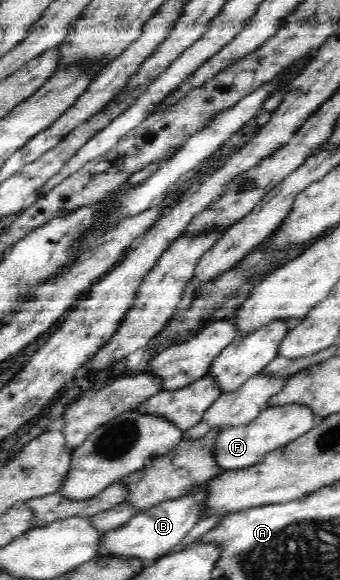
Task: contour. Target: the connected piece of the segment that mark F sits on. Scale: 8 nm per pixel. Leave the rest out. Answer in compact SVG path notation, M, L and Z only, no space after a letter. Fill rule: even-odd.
M302 404L268 407L259 412L259 415L248 424L222 428L218 432L219 435L215 437L212 455L217 465L224 470L248 468L250 465L262 462L269 452L286 446L289 442L312 430L318 420L314 413Z

